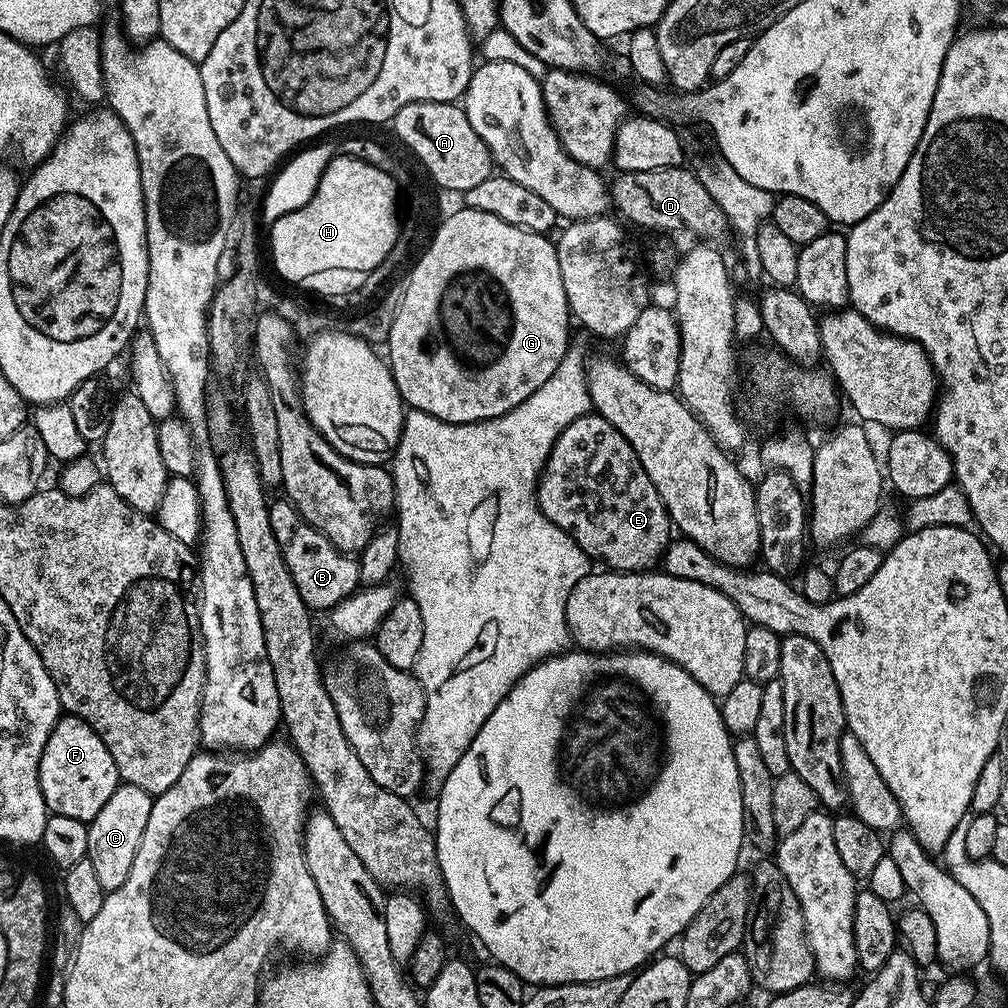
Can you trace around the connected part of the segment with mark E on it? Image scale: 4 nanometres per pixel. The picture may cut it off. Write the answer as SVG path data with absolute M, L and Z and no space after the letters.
M589 414L579 416L554 442L540 473L540 483L536 485L536 505L593 561L601 560L605 569L613 572L647 572L661 563L664 552L674 536L674 525L664 508L650 474L642 470L638 454L622 438L614 425L601 416Z

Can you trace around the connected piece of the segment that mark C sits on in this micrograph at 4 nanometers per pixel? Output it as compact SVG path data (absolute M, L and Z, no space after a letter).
M117 784L114 794L102 810L88 824L88 858L94 862L94 871L98 882L102 882L105 893L118 890L122 882L126 882L130 874L130 866L134 866L134 854L138 854L138 842L142 842L142 834L146 830L146 821L150 818L154 797L146 790L138 790L138 786Z

